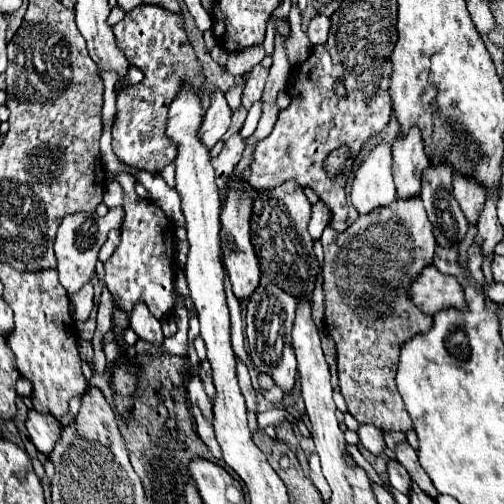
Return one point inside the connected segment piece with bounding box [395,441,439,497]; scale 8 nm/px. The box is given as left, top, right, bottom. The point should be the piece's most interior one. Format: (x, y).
(405, 454)

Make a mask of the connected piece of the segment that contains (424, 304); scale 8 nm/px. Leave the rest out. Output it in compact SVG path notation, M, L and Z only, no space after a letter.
M433 265L425 267L421 275L409 285L409 297L413 305L425 315L435 315L445 307L465 307L463 291L451 275L439 273Z

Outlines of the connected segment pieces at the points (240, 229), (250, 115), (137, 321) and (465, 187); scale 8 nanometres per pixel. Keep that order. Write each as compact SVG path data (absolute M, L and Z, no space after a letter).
M231 179L229 181L229 195L225 199L223 211L221 211L221 249L223 249L223 263L227 269L227 275L233 285L233 293L239 301L249 301L255 289L259 287L259 263L251 245L249 237L249 217L253 207L253 191L245 179Z
M257 101L248 110L246 119L243 123L243 127L241 127L241 131L239 131L239 135L241 135L243 139L247 139L247 137L249 137L249 135L251 135L253 131L255 131L260 117L261 117L261 102Z
M137 303L133 307L131 313L131 329L137 331L137 335L149 343L161 345L163 343L163 331L161 331L161 323L149 313L149 309L145 307L145 303Z
M453 175L453 195L469 221L477 221L477 215L487 199L487 189L479 185L475 179L465 175Z

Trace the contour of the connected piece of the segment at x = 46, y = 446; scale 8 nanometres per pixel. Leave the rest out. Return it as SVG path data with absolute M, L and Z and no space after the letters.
M33 409L33 411L29 411L29 417L27 417L27 431L29 431L35 447L41 453L49 455L53 451L57 439L61 437L61 423L53 415L43 415Z

